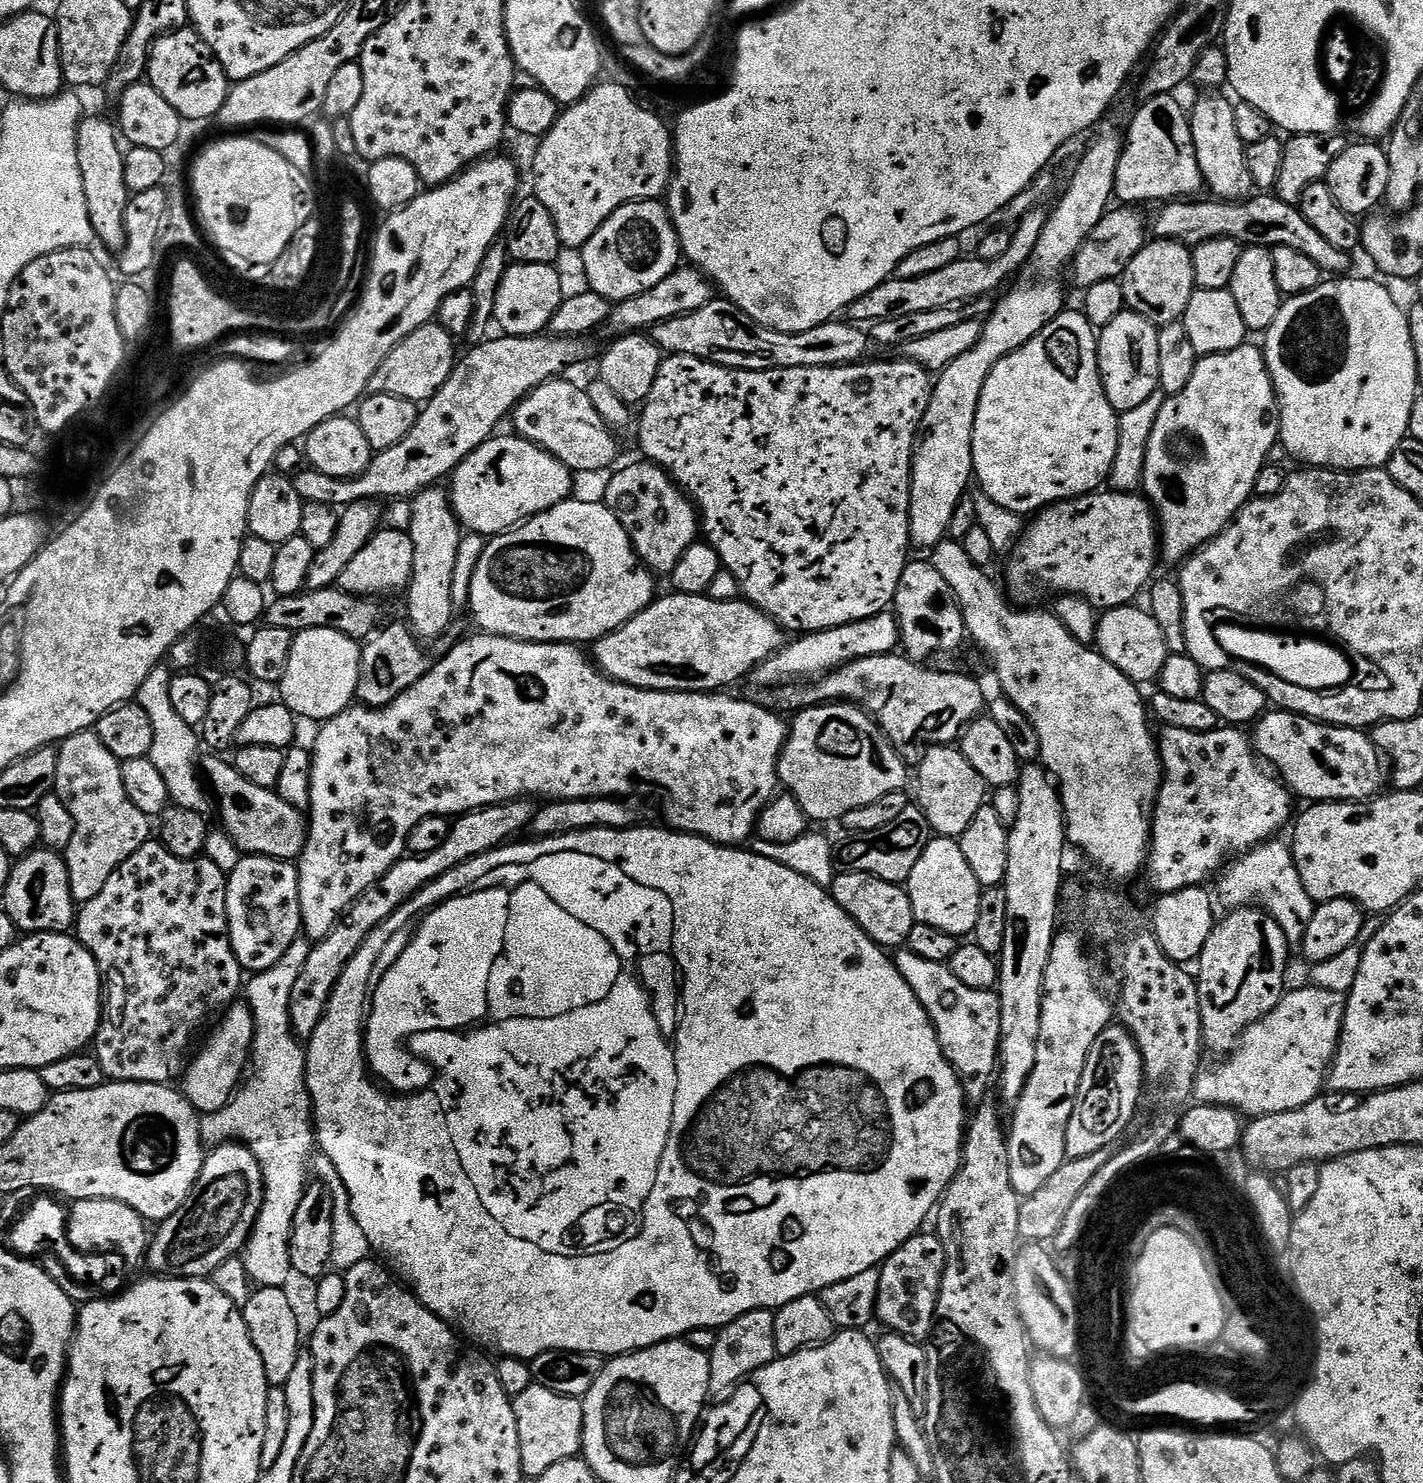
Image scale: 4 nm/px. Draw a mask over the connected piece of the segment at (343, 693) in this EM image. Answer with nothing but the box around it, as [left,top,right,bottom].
[278,628,360,722]

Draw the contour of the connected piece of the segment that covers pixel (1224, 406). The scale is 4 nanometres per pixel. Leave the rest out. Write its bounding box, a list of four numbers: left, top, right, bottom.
[1142,342,1280,562]

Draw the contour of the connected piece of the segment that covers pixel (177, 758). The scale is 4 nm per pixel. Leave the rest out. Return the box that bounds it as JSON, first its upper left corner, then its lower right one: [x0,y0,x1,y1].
[138,666,210,814]

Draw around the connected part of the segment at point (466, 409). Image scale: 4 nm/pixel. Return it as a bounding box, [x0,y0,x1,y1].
[294,334,596,510]

